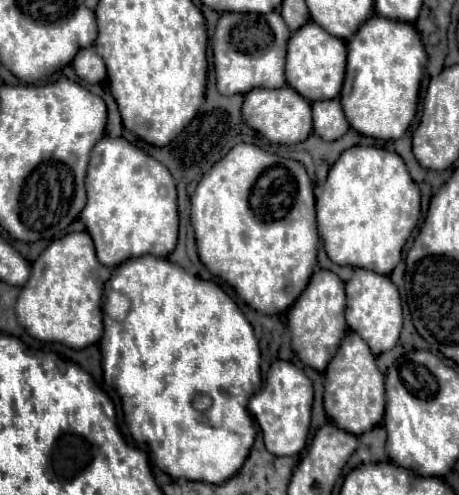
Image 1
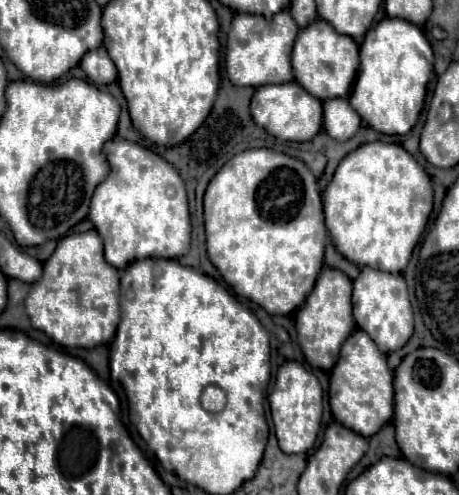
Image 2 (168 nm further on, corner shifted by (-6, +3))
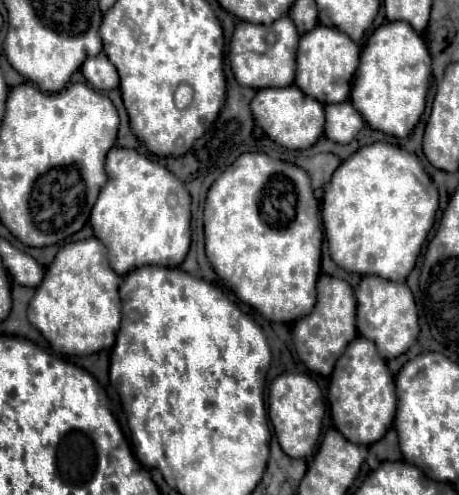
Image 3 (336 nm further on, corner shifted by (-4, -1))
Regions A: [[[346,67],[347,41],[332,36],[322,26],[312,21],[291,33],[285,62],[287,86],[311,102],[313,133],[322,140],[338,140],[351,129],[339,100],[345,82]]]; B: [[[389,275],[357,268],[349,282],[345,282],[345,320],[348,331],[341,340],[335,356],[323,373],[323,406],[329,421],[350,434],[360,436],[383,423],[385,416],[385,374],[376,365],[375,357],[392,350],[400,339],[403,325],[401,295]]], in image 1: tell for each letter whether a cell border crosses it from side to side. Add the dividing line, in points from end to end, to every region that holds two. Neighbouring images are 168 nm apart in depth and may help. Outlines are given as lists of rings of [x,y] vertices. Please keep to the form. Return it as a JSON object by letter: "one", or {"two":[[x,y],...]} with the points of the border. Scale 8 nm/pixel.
{"A":{"two":[[338,98],[321,98],[311,103]]},"B":{"two":[[348,330],[354,331],[363,340],[374,357]]}}

